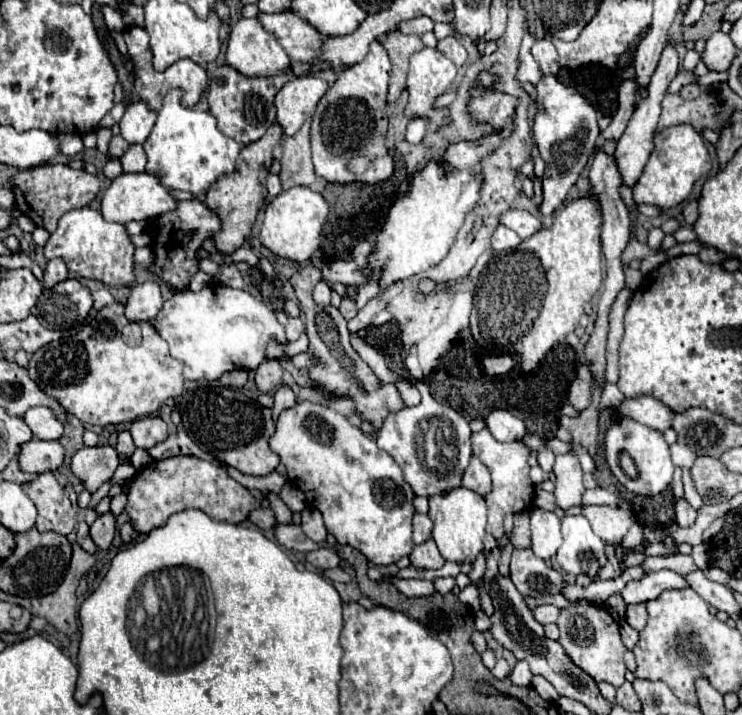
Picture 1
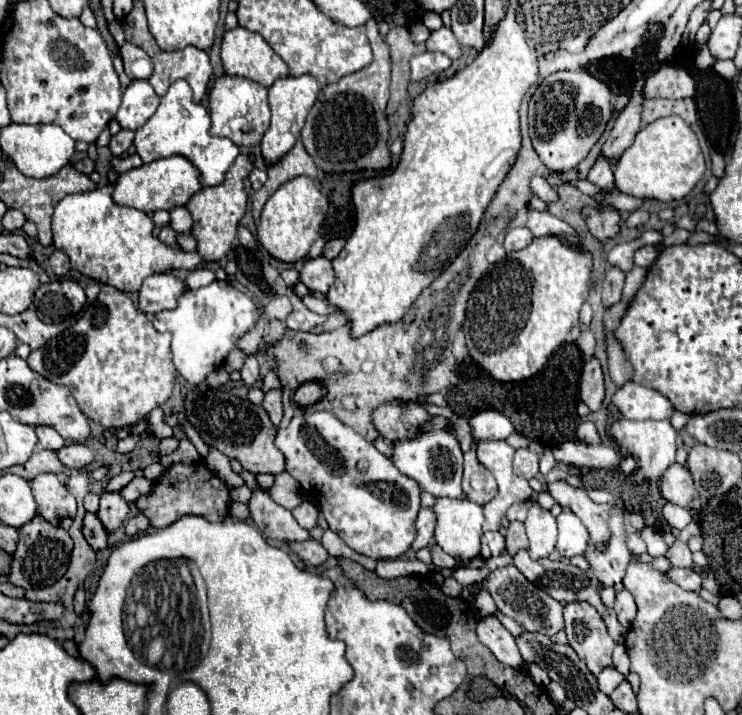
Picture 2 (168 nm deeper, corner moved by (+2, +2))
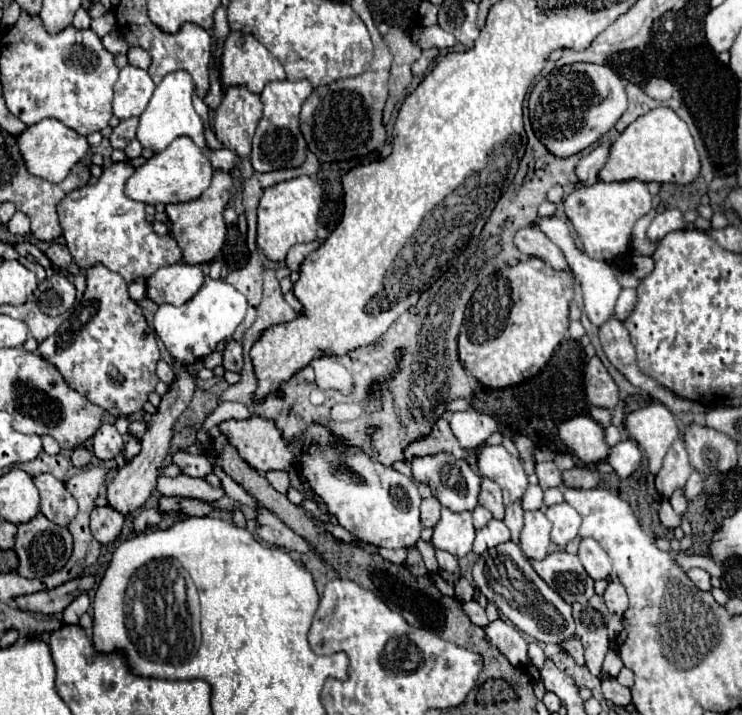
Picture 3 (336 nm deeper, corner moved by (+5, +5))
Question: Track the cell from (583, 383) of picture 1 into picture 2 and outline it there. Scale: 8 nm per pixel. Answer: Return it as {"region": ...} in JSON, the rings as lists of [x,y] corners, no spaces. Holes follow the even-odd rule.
{"region":[[[593,356],[589,362],[585,362],[583,366],[583,374],[581,374],[581,400],[591,408],[591,410],[599,410],[605,398],[605,382],[603,382],[603,372],[599,366],[599,360]]]}

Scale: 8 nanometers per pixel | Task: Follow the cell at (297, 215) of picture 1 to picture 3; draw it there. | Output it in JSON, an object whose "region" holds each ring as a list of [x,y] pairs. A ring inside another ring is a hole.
{"region":[[[294,177],[290,181],[268,187],[258,205],[258,247],[276,263],[284,263],[286,253],[296,243],[310,243],[316,239],[318,213],[322,205],[322,187],[312,177]]]}

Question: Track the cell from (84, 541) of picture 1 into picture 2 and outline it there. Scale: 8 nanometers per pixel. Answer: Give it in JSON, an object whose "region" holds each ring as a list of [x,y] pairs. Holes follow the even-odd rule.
{"region":[[[87,512],[85,514],[85,522],[83,522],[83,534],[87,536],[87,542],[91,544],[91,548],[95,550],[103,550],[107,548],[107,530],[101,524],[101,520],[97,518],[97,514]]]}

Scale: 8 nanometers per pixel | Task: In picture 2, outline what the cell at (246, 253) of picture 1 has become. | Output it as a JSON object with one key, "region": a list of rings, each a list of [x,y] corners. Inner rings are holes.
{"region":[[[113,184],[95,188],[91,192],[79,192],[65,196],[53,214],[53,244],[63,250],[71,266],[81,274],[119,288],[121,292],[139,292],[143,280],[157,272],[169,270],[195,270],[203,266],[197,252],[185,252],[163,244],[153,234],[153,220],[129,206],[119,206],[113,200]]]}

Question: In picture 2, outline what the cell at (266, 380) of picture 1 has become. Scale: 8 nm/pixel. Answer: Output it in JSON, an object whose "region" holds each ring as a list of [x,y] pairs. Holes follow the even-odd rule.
{"region":[[[247,356],[245,358],[245,364],[241,368],[241,380],[247,386],[253,386],[259,380],[259,362],[257,362],[255,356]]]}

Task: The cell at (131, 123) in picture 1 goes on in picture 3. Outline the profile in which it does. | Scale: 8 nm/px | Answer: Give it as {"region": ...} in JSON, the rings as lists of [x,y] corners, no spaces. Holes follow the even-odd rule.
{"region":[[[126,65],[120,69],[120,77],[114,85],[114,115],[122,121],[128,117],[140,117],[152,99],[156,85],[148,71]]]}

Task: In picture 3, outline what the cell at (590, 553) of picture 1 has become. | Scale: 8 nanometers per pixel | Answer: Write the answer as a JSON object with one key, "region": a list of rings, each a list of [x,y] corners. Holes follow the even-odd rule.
{"region":[[[566,501],[548,507],[546,517],[552,521],[552,541],[560,547],[566,547],[568,541],[578,537],[580,529],[580,515],[574,507],[570,507]]]}

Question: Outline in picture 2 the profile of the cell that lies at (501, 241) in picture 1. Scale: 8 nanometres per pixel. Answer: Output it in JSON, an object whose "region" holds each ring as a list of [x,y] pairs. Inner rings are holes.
{"region":[[[511,228],[505,234],[505,250],[513,252],[513,250],[521,250],[525,246],[529,246],[533,240],[533,234],[529,228]]]}

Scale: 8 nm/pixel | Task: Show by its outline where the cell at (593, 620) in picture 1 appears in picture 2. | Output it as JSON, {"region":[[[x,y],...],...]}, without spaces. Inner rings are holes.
{"region":[[[567,604],[565,606],[565,632],[569,646],[597,676],[605,666],[612,665],[615,642],[607,634],[607,626],[601,614],[589,604]],[[601,644],[601,646],[599,646]]]}

